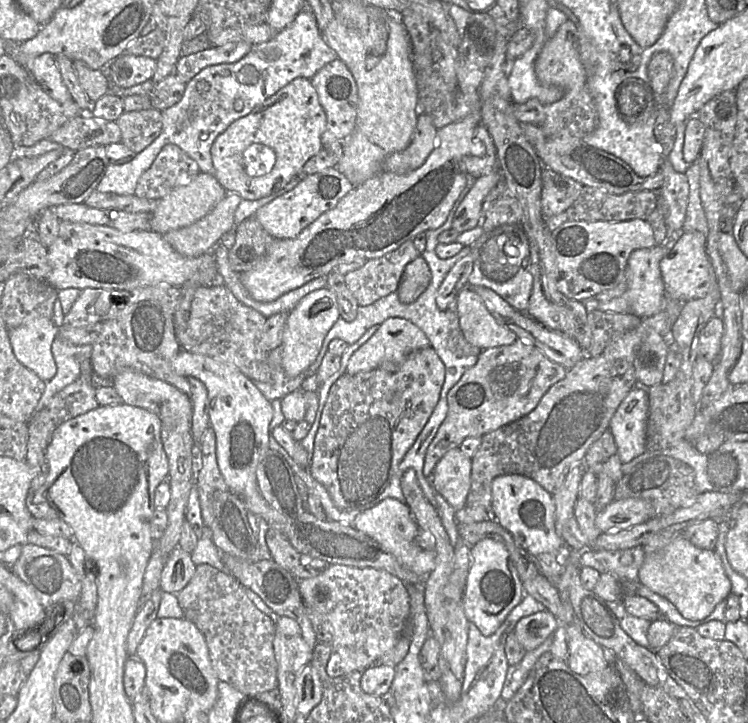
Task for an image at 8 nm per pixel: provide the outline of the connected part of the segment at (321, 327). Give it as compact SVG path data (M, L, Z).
M327 287L315 290L302 298L289 312L282 336L282 367L289 377L296 377L315 361L323 341L340 317L334 293Z

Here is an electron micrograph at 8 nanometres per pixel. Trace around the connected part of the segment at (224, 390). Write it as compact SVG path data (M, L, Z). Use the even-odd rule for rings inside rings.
M180 350L172 361L172 368L178 375L197 378L207 389L209 426L215 432L217 462L229 489L243 499L248 511L263 517L270 527L285 534L286 518L265 500L256 476L259 459L270 448L271 401L239 370L208 356Z

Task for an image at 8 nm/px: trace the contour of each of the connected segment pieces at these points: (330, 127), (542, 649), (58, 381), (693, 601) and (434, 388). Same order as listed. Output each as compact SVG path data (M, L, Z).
M337 58L321 68L310 80L326 113L326 128L321 136L322 147L336 141L345 141L355 128L358 111L358 89L352 73Z
M553 634L549 635L545 641L535 649L526 651L524 657L519 663L511 666L509 665L500 695L503 702L509 701L514 696L517 690L525 682L529 671L534 666L538 658L550 650L552 642Z
M56 337L52 343L52 355L56 364L56 373L52 379L45 382L45 389L35 411L47 407L49 401L69 384L76 381L80 374L80 364L85 360L84 352L79 346L74 346Z
M682 535L662 549L645 555L638 571L638 581L668 599L688 620L706 618L731 593L731 582L715 550L698 548Z
M428 347L411 353L395 373L381 368L354 375L345 373L333 383L322 411L308 470L327 489L336 507L362 512L371 508L383 489L389 488L399 464L439 401L445 372L446 367L440 357Z

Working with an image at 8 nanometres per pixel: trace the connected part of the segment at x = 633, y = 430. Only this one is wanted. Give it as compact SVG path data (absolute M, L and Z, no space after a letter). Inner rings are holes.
M635 386L612 416L609 429L614 436L622 463L630 462L646 451L648 412L648 393Z

